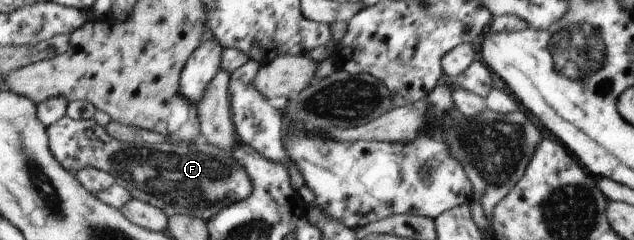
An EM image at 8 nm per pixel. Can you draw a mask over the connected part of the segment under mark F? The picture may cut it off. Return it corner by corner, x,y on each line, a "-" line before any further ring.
67,115
48,127
48,135
52,153
68,171
94,168
111,173
116,177
116,183
129,189
134,198
159,207
170,218
176,214
192,215
208,222
224,207
248,199
254,193
252,179
248,177
248,173
240,165
240,161
234,157
234,152
224,151
208,141
198,141
189,146
187,143
168,140
155,145
142,145
140,142
124,143
111,139
106,133
106,129
98,125
93,118
74,120

